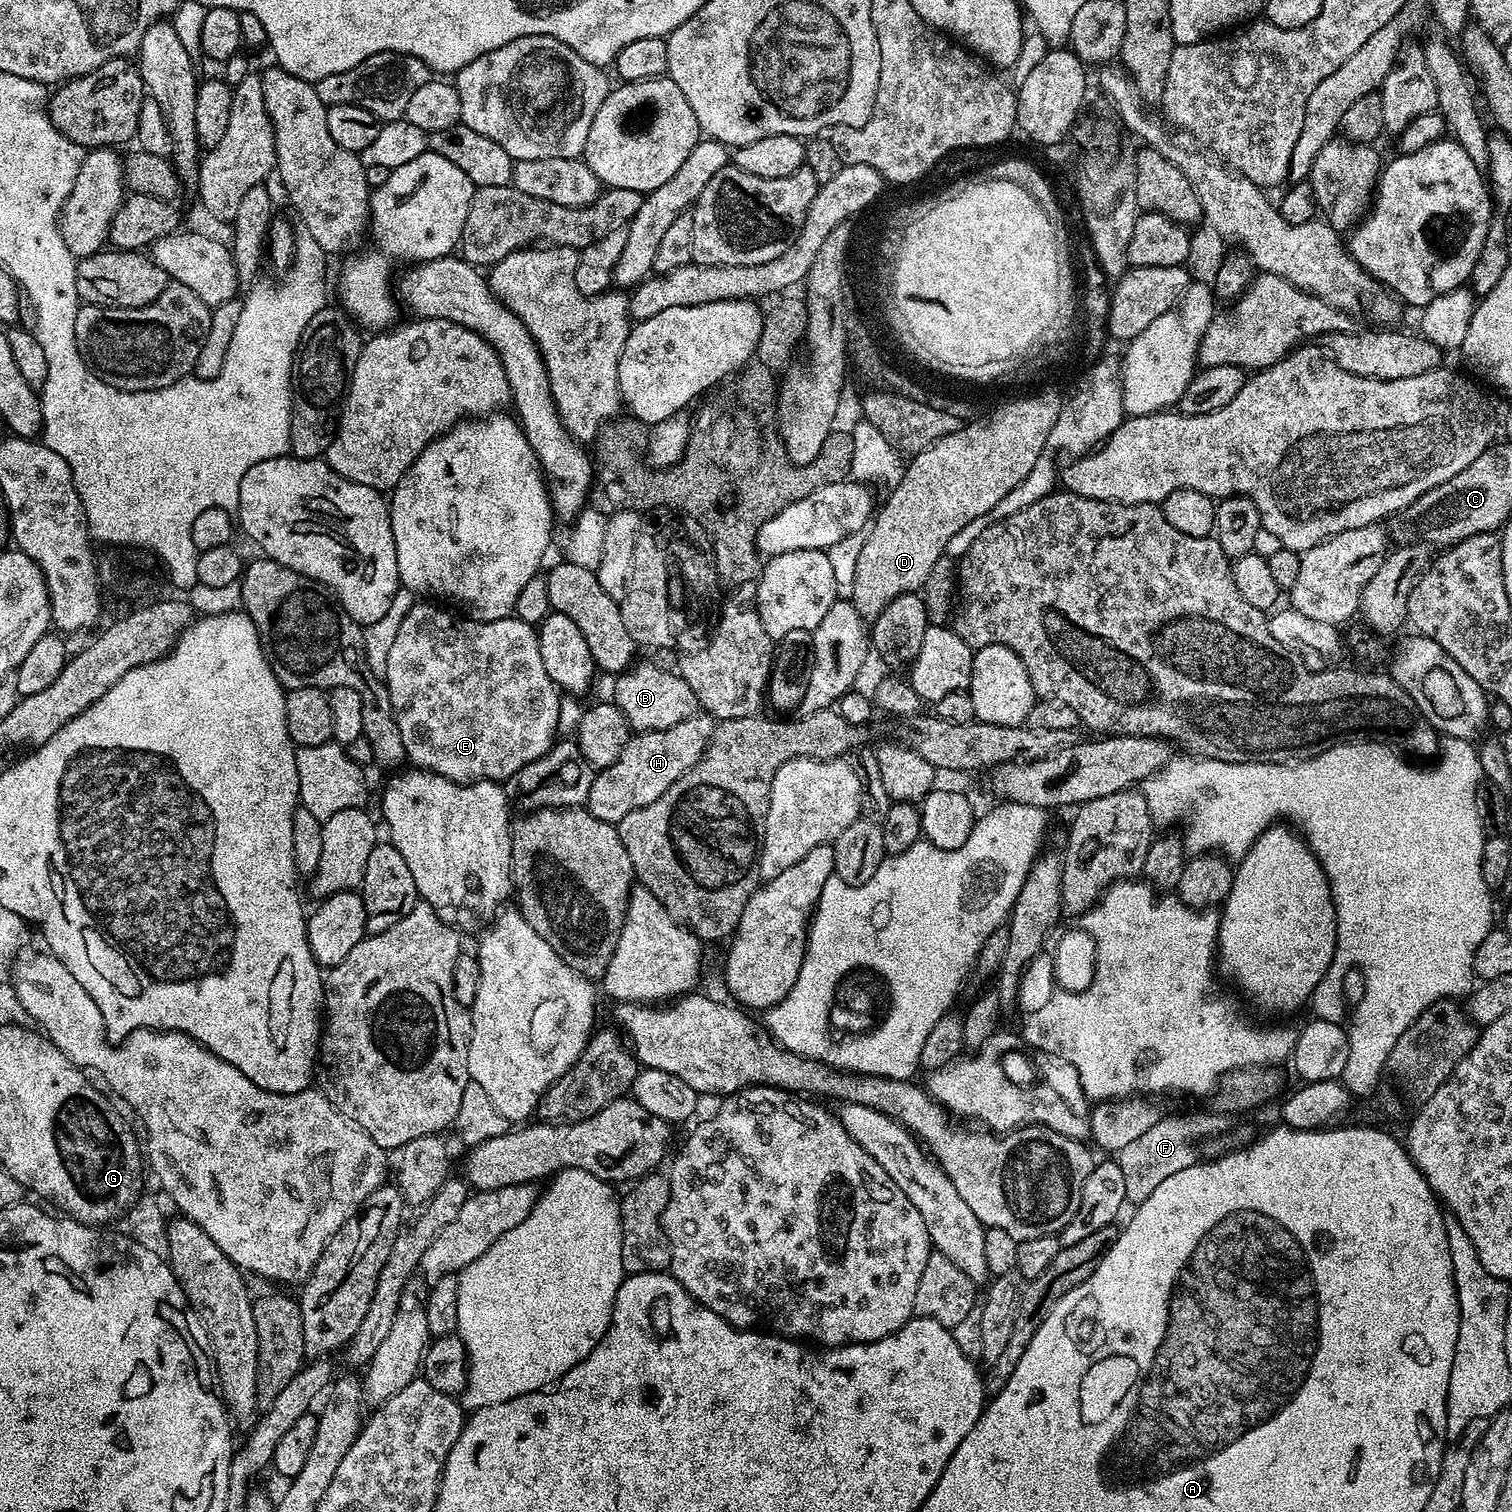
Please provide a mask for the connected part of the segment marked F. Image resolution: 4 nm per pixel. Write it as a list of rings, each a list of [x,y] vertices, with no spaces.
[[[1211,1111],[1163,1115],[1145,1134],[1131,1141],[1117,1153],[1116,1161],[1122,1168],[1125,1179],[1126,1199],[1131,1205],[1135,1206],[1145,1201],[1159,1183],[1166,1182],[1171,1175],[1189,1169],[1199,1161],[1198,1148],[1191,1136],[1203,1132],[1207,1139],[1219,1139],[1233,1133],[1242,1122],[1239,1113]]]

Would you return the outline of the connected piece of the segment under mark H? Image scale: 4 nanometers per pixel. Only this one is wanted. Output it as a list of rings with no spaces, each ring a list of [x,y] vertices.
[[[697,714],[670,726],[670,730],[636,732],[632,741],[622,750],[622,758],[614,766],[602,768],[596,772],[590,786],[590,798],[586,810],[607,824],[619,824],[630,810],[650,806],[682,778],[697,762],[704,757],[708,743],[716,735],[717,721],[707,714]]]

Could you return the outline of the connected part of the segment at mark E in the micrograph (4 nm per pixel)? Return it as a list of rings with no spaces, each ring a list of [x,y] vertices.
[[[416,602],[412,609],[402,618],[402,626],[398,626],[398,634],[390,649],[390,655],[386,658],[386,674],[383,681],[388,685],[390,702],[394,706],[394,714],[398,722],[398,731],[402,734],[402,746],[404,755],[415,767],[438,774],[447,780],[453,780],[459,784],[476,784],[479,780],[495,780],[503,782],[508,780],[522,766],[542,758],[549,752],[558,736],[560,727],[560,702],[561,689],[546,674],[546,665],[542,663],[542,650],[538,646],[539,631],[533,625],[522,622],[515,614],[501,620],[474,620],[467,615],[455,616],[452,612],[443,612],[436,602]]]

